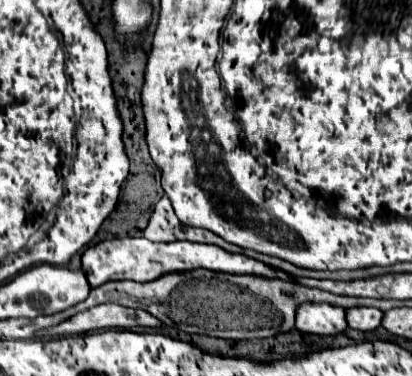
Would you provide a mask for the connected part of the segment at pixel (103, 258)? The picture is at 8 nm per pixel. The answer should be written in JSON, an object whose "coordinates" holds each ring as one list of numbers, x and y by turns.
{"coordinates":[[126,237,126,239,108,239,100,241,94,247,88,247,82,253,82,271,88,277,88,283,92,287,98,287,108,281,118,279,130,279,138,283,154,281,156,277,172,271,188,271,188,269,210,269,210,271,224,271,224,273,252,273,262,277,280,277,284,281,292,281,288,273,276,271,274,267,268,267,252,257,228,253,216,245,204,245,204,243,190,243,190,241,176,241,176,243,154,243,146,237]]}

